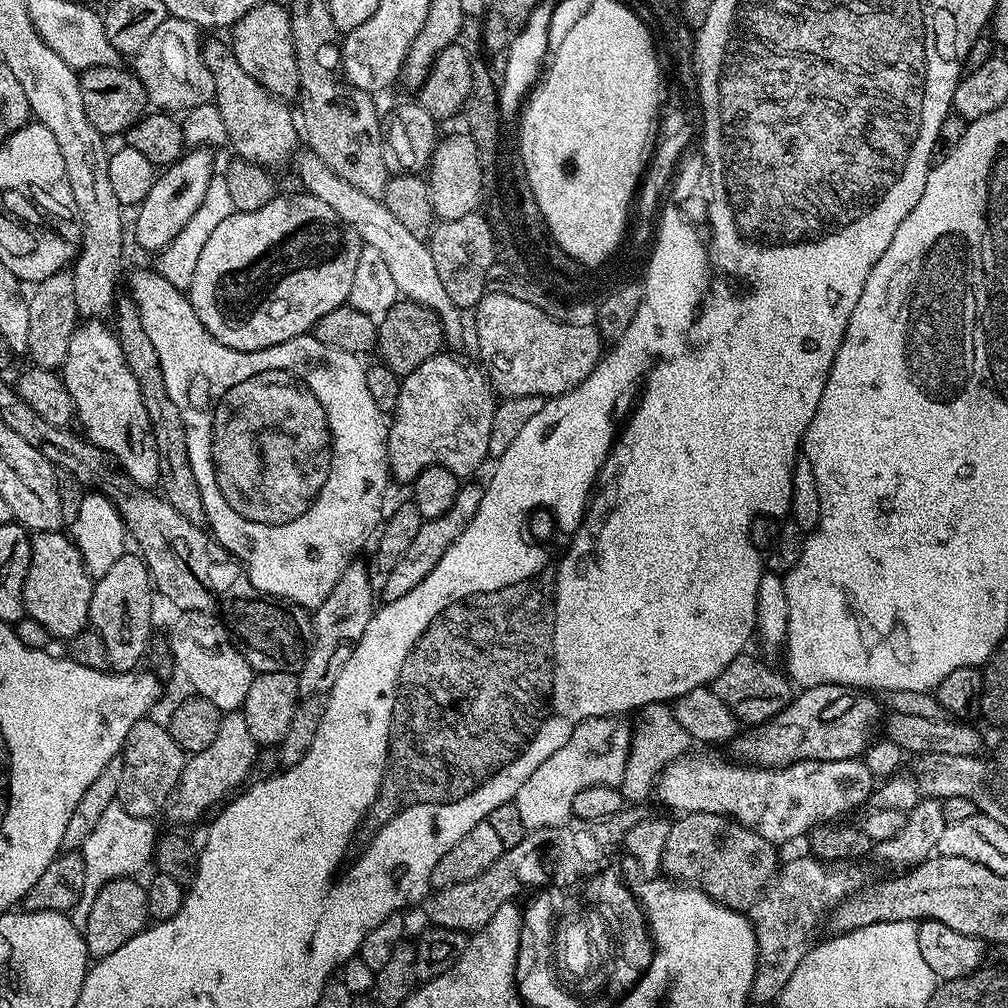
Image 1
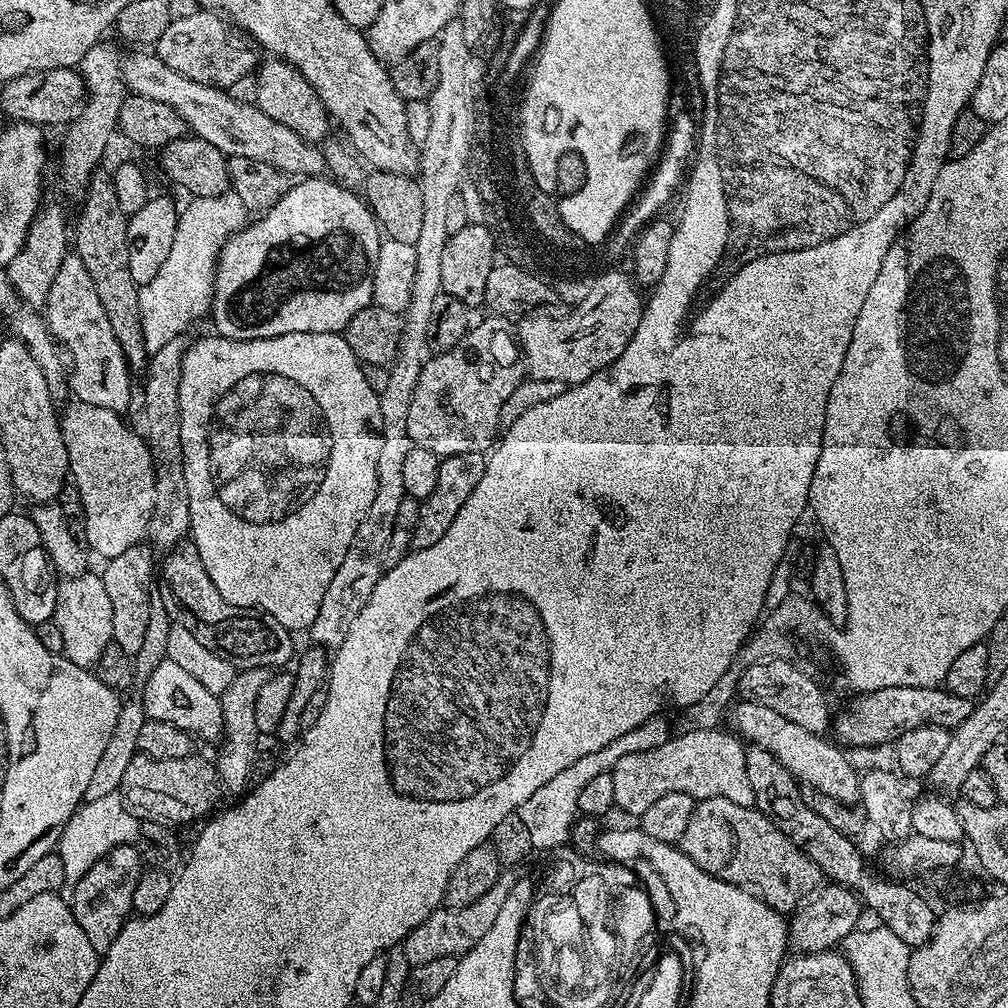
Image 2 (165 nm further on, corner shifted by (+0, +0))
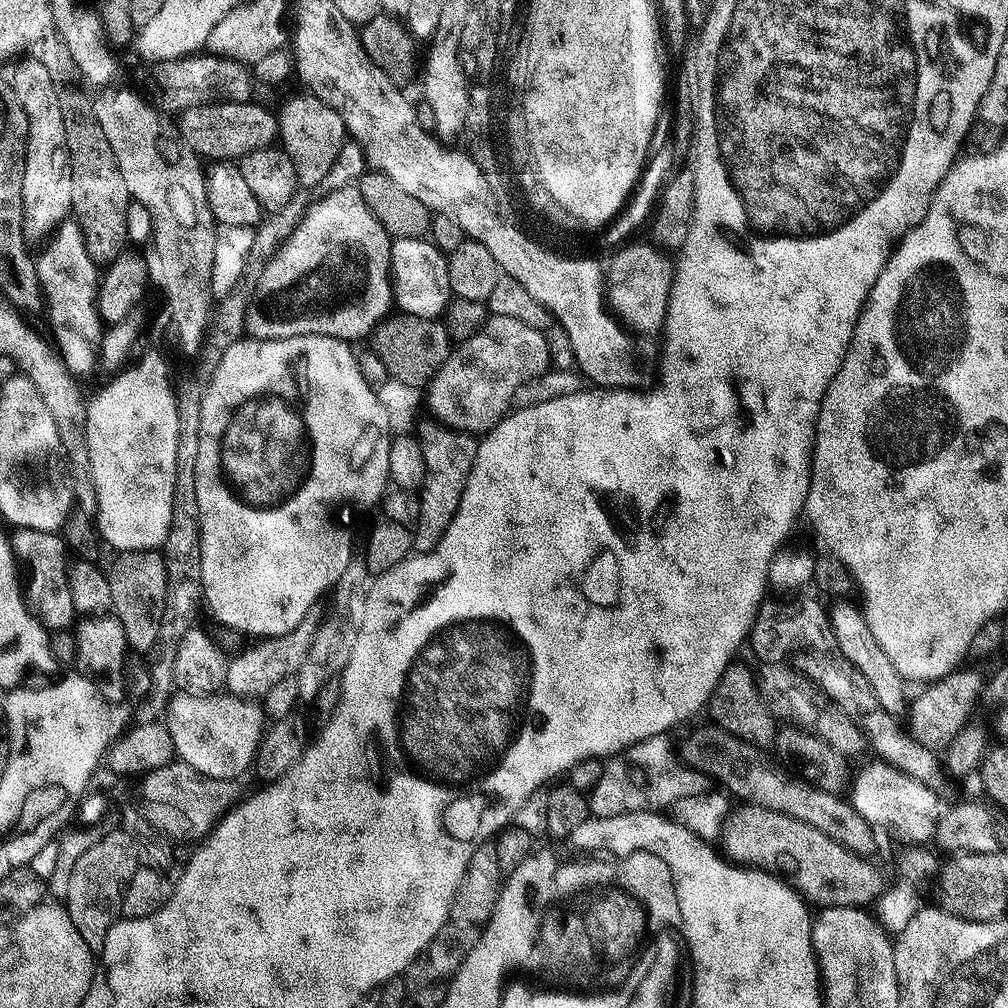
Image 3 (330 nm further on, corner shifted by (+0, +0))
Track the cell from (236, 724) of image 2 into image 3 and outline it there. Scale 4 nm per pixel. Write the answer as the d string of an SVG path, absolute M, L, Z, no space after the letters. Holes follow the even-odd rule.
M313 610L290 634L261 639L254 648L233 655L228 661L226 688L231 695L245 698L263 698L282 678L296 676L308 661L310 648L316 637L316 630L322 623L319 611Z

